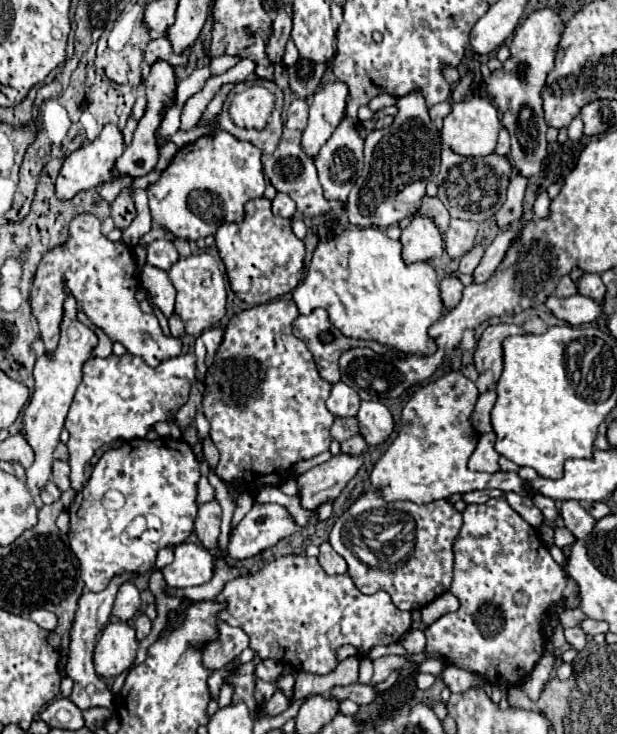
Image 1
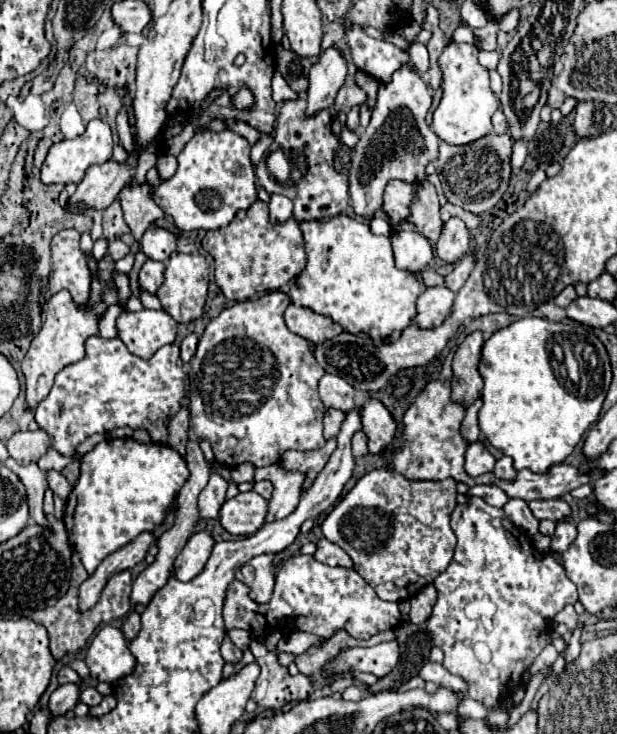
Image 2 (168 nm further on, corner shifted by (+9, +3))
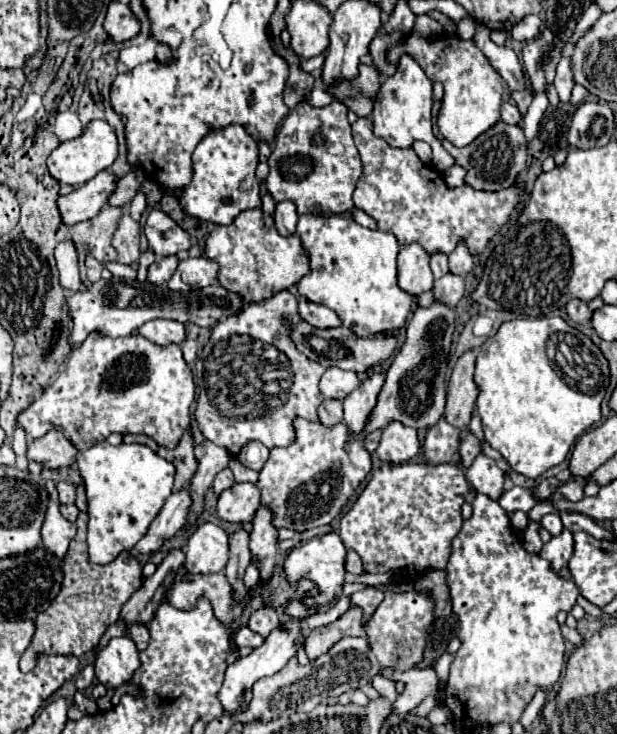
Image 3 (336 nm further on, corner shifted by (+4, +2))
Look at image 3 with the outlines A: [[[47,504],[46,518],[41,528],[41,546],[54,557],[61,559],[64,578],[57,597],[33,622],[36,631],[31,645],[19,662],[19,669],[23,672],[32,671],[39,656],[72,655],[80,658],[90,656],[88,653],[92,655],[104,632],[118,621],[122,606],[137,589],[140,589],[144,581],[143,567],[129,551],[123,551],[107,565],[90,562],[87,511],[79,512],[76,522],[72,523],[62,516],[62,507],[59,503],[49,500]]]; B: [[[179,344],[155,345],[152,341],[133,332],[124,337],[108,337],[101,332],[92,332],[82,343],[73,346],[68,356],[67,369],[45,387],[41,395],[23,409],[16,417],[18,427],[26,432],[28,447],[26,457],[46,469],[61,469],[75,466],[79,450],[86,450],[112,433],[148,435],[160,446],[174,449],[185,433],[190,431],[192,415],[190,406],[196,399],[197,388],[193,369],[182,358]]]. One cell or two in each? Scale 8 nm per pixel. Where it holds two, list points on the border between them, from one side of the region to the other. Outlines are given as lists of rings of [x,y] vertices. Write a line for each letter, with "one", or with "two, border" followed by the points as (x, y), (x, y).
A: two, border (75, 523), (75, 534), (68, 543), (67, 552), (62, 561)
B: two, border (28, 442), (43, 435), (52, 427), (59, 431), (78, 450)

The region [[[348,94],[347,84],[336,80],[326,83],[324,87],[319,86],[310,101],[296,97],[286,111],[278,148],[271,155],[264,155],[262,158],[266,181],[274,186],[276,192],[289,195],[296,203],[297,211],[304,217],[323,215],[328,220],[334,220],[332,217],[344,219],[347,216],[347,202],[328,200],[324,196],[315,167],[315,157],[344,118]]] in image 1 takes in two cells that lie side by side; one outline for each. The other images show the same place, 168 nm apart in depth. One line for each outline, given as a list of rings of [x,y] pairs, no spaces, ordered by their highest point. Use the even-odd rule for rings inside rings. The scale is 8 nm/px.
[[[332,81],[317,89],[309,101],[309,118],[302,134],[302,147],[315,158],[322,145],[332,136],[345,116],[349,87],[343,81]]]
[[[296,97],[286,111],[283,135],[278,148],[271,155],[264,155],[262,158],[263,174],[276,192],[289,195],[294,200],[297,211],[304,217],[323,215],[328,220],[334,220],[332,217],[344,219],[347,216],[347,202],[326,199],[315,167],[315,158],[309,157],[302,147],[301,139],[307,126],[307,118],[309,118],[309,101]]]

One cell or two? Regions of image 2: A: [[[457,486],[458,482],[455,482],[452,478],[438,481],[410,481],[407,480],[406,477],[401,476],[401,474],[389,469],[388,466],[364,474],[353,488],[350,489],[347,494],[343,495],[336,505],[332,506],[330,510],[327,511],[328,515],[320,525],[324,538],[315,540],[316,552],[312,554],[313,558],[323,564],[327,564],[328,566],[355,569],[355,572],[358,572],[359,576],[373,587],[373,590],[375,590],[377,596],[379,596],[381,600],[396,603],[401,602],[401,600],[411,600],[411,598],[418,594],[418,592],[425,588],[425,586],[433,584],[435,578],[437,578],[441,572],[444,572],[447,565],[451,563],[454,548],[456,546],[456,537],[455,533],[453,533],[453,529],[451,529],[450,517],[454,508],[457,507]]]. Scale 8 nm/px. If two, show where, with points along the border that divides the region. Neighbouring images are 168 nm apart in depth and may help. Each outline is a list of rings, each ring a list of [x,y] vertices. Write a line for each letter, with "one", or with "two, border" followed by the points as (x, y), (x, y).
A: two, border (324, 538), (335, 543), (345, 552), (352, 562), (352, 567)

